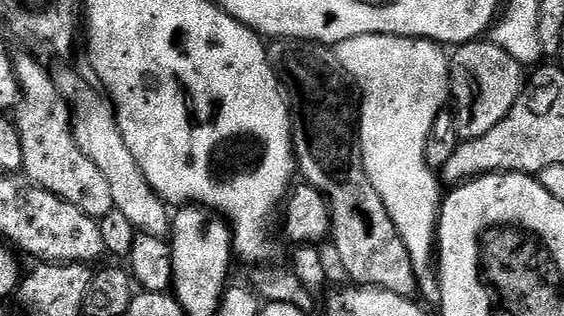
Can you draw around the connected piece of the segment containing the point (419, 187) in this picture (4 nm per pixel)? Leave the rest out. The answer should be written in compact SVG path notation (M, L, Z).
M362 35L337 44L339 63L351 76L361 96L359 113L359 148L363 154L365 174L381 193L381 201L401 237L405 249L409 249L409 261L413 261L413 273L420 292L436 286L436 247L439 208L441 206L440 180L425 161L425 141L429 129L439 112L444 110L451 90L451 64L449 55L440 44L431 39L410 39L400 35Z

